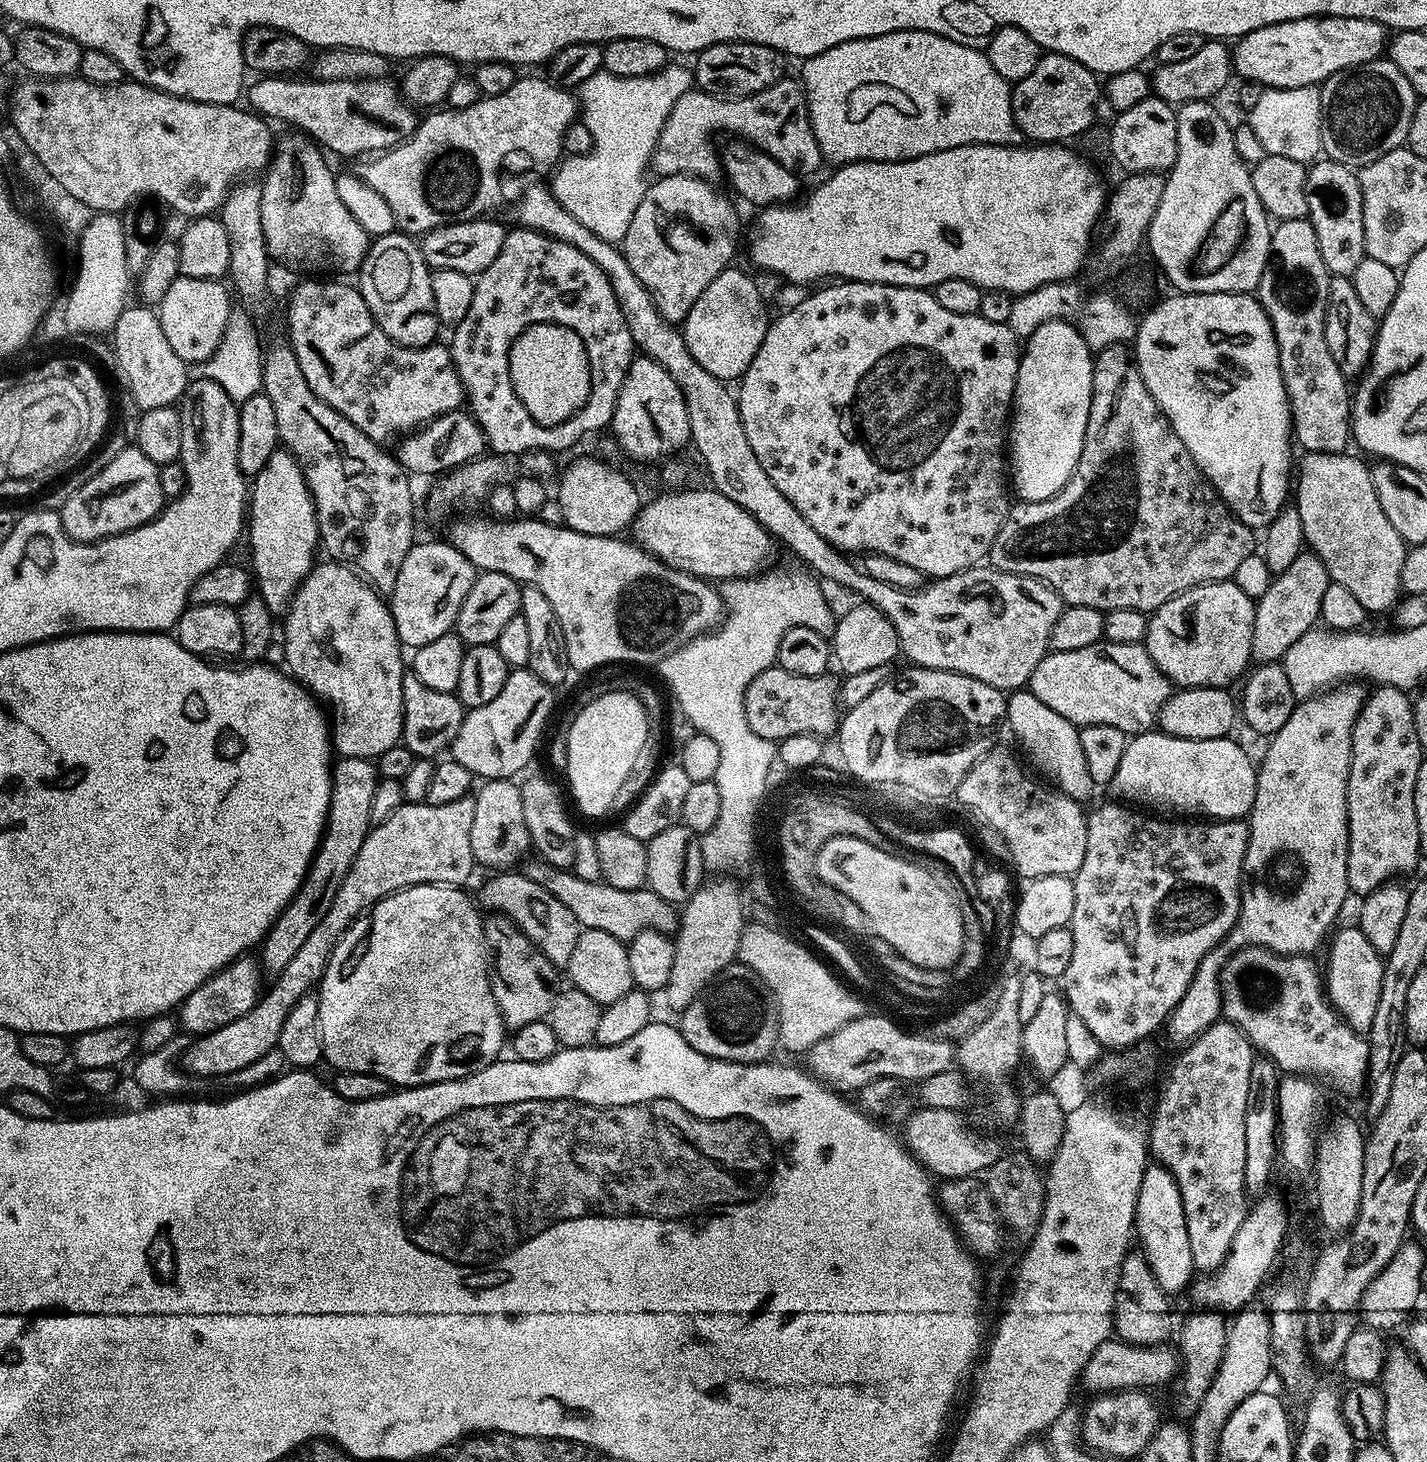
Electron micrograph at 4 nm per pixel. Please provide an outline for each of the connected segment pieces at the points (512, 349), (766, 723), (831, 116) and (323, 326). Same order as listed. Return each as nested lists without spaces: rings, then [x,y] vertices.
[[[520,328],[506,348],[506,364],[514,380],[510,392],[536,430],[562,428],[588,408],[594,394],[594,368],[586,338],[578,328]]]
[[[773,666],[762,670],[746,686],[744,709],[746,722],[750,722],[750,730],[758,734],[758,738],[766,738],[779,742],[794,734],[810,734],[827,738],[837,731],[842,719],[840,701],[841,681],[832,674],[822,676],[795,676],[790,670]]]
[[[903,28],[897,32],[890,34],[882,34],[881,36],[867,36],[866,38],[858,38],[850,42],[842,42],[838,46],[830,46],[830,50],[822,50],[822,54],[807,57],[803,61],[804,64],[804,80],[802,79],[802,87],[804,96],[808,99],[808,117],[812,123],[814,130],[814,138],[818,138],[818,146],[820,147],[820,155],[825,161],[836,160],[835,162],[843,162],[845,164],[854,164],[858,160],[911,160],[913,156],[925,156],[931,152],[941,152],[942,150],[950,150],[958,146],[966,146],[967,144],[1018,144],[1021,143],[1022,133],[1020,128],[1014,122],[1014,114],[1012,113],[1012,90],[1009,81],[1002,78],[1002,74],[998,74],[998,70],[994,70],[994,66],[990,66],[987,55],[981,49],[971,48],[970,46],[962,46],[962,42],[954,42],[950,38],[946,38],[942,34],[934,34],[926,30],[910,30]]]
[[[304,280],[292,292],[292,297],[288,300],[288,332],[286,331],[286,339],[292,345],[294,354],[298,358],[298,366],[302,366],[302,374],[306,378],[306,382],[310,386],[310,390],[314,390],[314,394],[318,394],[318,398],[322,398],[322,402],[326,402],[334,410],[338,410],[338,414],[342,414],[350,422],[354,422],[354,426],[358,426],[358,430],[362,430],[362,434],[366,434],[376,444],[388,446],[388,443],[399,441],[405,434],[411,434],[418,428],[423,428],[429,424],[434,418],[438,418],[447,412],[457,411],[465,403],[466,397],[464,387],[456,373],[456,367],[452,364],[452,354],[447,347],[442,346],[443,343],[428,344],[424,348],[407,348],[398,342],[394,342],[385,334],[376,324],[376,320],[368,312],[366,302],[362,298],[359,287],[355,283],[343,284],[340,280]]]

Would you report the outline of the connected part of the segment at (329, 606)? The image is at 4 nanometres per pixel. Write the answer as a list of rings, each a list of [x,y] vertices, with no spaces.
[[[317,563],[313,567],[292,595],[292,601],[283,613],[284,660],[288,663],[287,671],[299,683],[325,705],[332,704],[336,711],[340,720],[333,719],[330,724],[333,749],[340,756],[375,758],[382,754],[382,750],[390,750],[390,746],[399,744],[402,740],[402,678],[406,671],[406,656],[403,656],[405,653],[396,633],[392,609],[386,603],[385,597],[348,565],[327,563]]]

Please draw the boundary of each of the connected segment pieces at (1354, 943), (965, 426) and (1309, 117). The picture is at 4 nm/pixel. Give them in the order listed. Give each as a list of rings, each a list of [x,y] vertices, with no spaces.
[[[1359,926],[1339,928],[1337,927],[1331,933],[1330,943],[1327,945],[1327,948],[1329,948],[1326,995],[1336,1013],[1353,1030],[1361,1034],[1367,1034],[1370,1026],[1374,1026],[1374,1010],[1378,1010],[1378,994],[1382,994],[1384,960],[1381,953],[1376,952],[1374,946],[1370,946],[1366,934],[1362,934]]]
[[[861,280],[829,284],[832,284],[829,288],[818,289],[813,296],[812,293],[805,295],[802,302],[791,305],[777,320],[775,317],[769,323],[762,346],[758,346],[758,354],[754,354],[750,366],[739,377],[740,417],[754,458],[758,458],[762,470],[770,474],[770,482],[794,502],[798,514],[802,514],[802,518],[806,518],[828,544],[845,554],[877,552],[886,558],[906,562],[906,566],[914,566],[914,570],[923,572],[928,578],[949,576],[977,567],[987,557],[998,530],[1002,530],[1002,522],[1008,517],[1010,507],[1010,488],[1006,483],[1006,429],[1016,395],[1016,375],[1022,351],[1018,337],[1007,324],[986,322],[986,318],[979,314],[967,316],[946,310],[931,291],[923,288],[871,284]]]
[[[1317,85],[1310,87],[1267,88],[1258,103],[1248,112],[1248,123],[1267,155],[1293,158],[1303,164],[1315,161],[1323,144],[1321,142],[1321,94]]]

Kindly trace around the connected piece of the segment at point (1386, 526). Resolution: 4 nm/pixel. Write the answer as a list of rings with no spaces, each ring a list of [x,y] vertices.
[[[1307,452],[1299,457],[1296,466],[1298,480],[1294,482],[1294,505],[1300,514],[1305,543],[1326,568],[1331,583],[1337,588],[1345,588],[1368,612],[1384,612],[1401,599],[1400,575],[1406,545],[1403,538],[1390,526],[1390,518],[1378,503],[1374,490],[1371,467],[1359,460],[1361,457],[1348,456],[1344,452],[1322,454]]]

